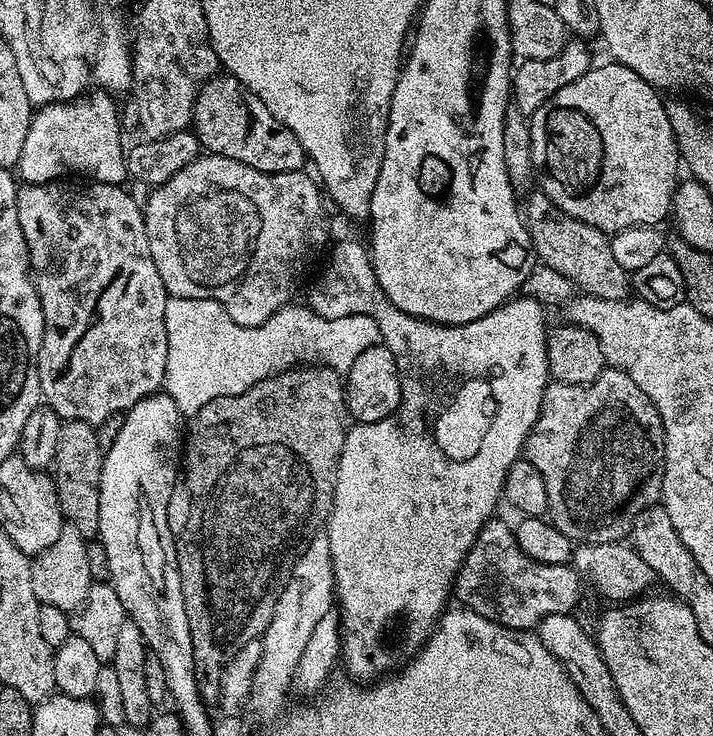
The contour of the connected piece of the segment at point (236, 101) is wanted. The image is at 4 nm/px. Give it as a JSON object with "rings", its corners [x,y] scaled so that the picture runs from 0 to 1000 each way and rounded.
{"rings":[[[327,103],[290,105],[275,129],[266,168],[271,175],[275,173],[275,185],[286,200],[282,202],[299,212],[328,215],[328,220],[356,226],[356,231],[369,234],[418,234],[428,227],[424,193],[418,193],[418,188],[367,144],[363,133]]]}

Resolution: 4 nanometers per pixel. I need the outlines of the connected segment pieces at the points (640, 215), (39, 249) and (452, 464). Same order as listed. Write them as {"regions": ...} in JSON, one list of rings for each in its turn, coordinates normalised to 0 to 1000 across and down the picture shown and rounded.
{"regions":[[[[851,86],[843,92],[840,90],[826,92],[822,101],[816,101],[816,106],[802,109],[799,117],[788,117],[788,122],[783,122],[783,128],[764,130],[753,140],[757,143],[743,152],[743,198],[746,200],[746,232],[750,249],[752,245],[757,249],[753,250],[756,260],[763,261],[766,269],[771,269],[771,274],[777,274],[777,280],[783,280],[785,287],[792,288],[797,293],[804,293],[833,307],[840,315],[863,318],[879,310],[898,310],[903,306],[920,307],[927,303],[924,299],[938,298],[954,228],[957,234],[957,213],[945,188],[942,158],[931,148],[931,141],[926,137],[927,126],[875,87]]],[[[69,247],[65,250],[41,250],[29,254],[22,264],[25,280],[25,302],[31,307],[31,323],[36,326],[39,341],[39,367],[45,386],[50,390],[53,405],[59,410],[62,428],[62,458],[53,481],[53,514],[60,548],[80,561],[86,572],[108,571],[130,579],[142,579],[156,565],[167,567],[188,553],[199,541],[226,531],[233,500],[233,410],[238,406],[233,389],[227,383],[227,372],[222,372],[222,361],[216,361],[216,351],[210,351],[210,334],[205,323],[205,307],[198,279],[175,257],[165,250],[119,249],[119,255],[100,255],[95,247]]],[[[485,326],[482,329],[474,330],[466,340],[463,351],[456,356],[454,361],[450,364],[449,370],[445,372],[439,386],[438,393],[432,397],[432,408],[429,406],[431,417],[436,420],[438,424],[446,427],[452,432],[482,432],[494,429],[513,429],[525,432],[533,451],[536,452],[536,462],[540,469],[548,471],[550,480],[553,481],[553,492],[555,493],[555,504],[558,507],[558,548],[555,550],[555,557],[547,561],[540,571],[532,571],[525,573],[525,584],[522,587],[499,587],[496,590],[484,586],[482,599],[480,601],[480,617],[477,618],[477,626],[474,628],[474,649],[471,651],[471,664],[468,666],[468,677],[466,678],[466,689],[457,702],[457,719],[460,717],[460,728],[457,727],[457,738],[460,742],[460,753],[463,755],[463,764],[466,765],[466,792],[468,795],[468,810],[474,817],[474,826],[477,821],[477,834],[474,833],[474,846],[475,846],[475,870],[480,880],[480,897],[488,901],[488,908],[499,918],[506,918],[511,927],[520,925],[523,920],[529,917],[527,908],[550,908],[548,910],[555,910],[562,906],[568,899],[578,895],[590,880],[595,879],[600,865],[604,864],[607,853],[612,852],[612,844],[617,841],[620,833],[624,830],[626,822],[631,815],[631,806],[637,799],[637,789],[640,785],[640,776],[645,772],[648,764],[662,738],[668,735],[668,727],[676,720],[676,715],[683,709],[683,707],[691,705],[693,697],[690,696],[696,690],[696,678],[700,681],[703,678],[704,670],[707,667],[707,651],[712,643],[712,636],[724,625],[731,624],[732,610],[738,595],[741,594],[741,587],[746,582],[755,563],[757,561],[757,548],[763,539],[763,530],[769,526],[771,520],[771,512],[769,508],[769,488],[766,486],[766,470],[769,469],[766,461],[766,444],[763,446],[763,424],[764,420],[756,412],[756,409],[748,406],[748,404],[731,401],[728,405],[719,405],[705,413],[698,418],[686,421],[686,424],[676,431],[675,435],[666,435],[665,438],[654,438],[652,440],[606,440],[600,446],[589,443],[589,435],[585,440],[575,440],[575,438],[561,438],[561,435],[550,435],[547,432],[546,423],[551,421],[551,412],[541,405],[539,395],[533,394],[533,389],[529,383],[527,370],[523,365],[520,356],[520,346],[511,336],[494,326]]]]}

